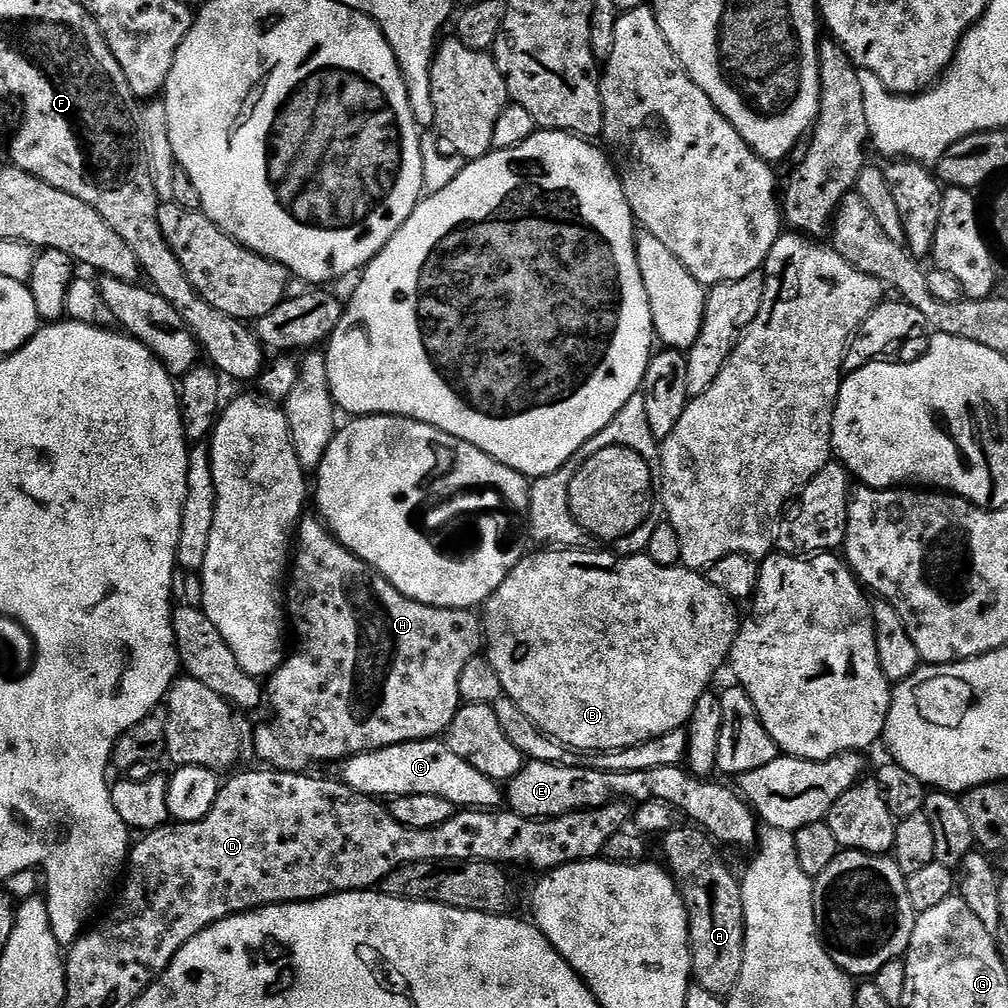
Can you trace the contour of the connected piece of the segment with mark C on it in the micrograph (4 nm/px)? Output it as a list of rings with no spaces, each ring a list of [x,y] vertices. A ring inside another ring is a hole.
[[[439,739],[415,740],[414,742],[402,742],[394,746],[379,748],[373,752],[363,752],[357,756],[343,761],[339,779],[349,784],[354,790],[373,798],[391,798],[393,796],[409,796],[410,794],[434,794],[446,798],[446,802],[456,805],[460,810],[496,810],[505,803],[506,796],[501,785],[491,780],[482,770],[474,770],[466,758],[458,758],[454,750],[450,750],[447,744]]]

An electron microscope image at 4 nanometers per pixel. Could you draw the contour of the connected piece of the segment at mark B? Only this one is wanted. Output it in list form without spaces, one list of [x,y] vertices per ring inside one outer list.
[[[536,550],[533,556],[527,554],[521,555],[520,561],[514,566],[514,570],[510,570],[510,574],[506,578],[506,582],[502,582],[502,586],[498,586],[498,590],[490,597],[486,607],[482,612],[482,623],[486,633],[486,655],[488,661],[494,666],[494,670],[498,670],[498,678],[502,678],[502,686],[504,694],[509,696],[514,702],[518,702],[518,707],[522,710],[522,714],[526,714],[526,718],[530,718],[530,722],[534,722],[552,739],[560,741],[562,744],[568,745],[569,748],[577,752],[613,752],[619,748],[629,748],[635,744],[644,744],[650,738],[658,738],[662,734],[666,734],[670,730],[678,730],[687,725],[688,719],[694,714],[694,706],[698,706],[698,698],[702,698],[704,692],[709,691],[713,687],[712,679],[720,672],[720,667],[725,667],[726,661],[732,655],[732,647],[736,641],[736,634],[740,631],[742,623],[741,617],[736,617],[737,601],[730,599],[722,589],[714,586],[708,581],[707,575],[701,574],[699,571],[683,566],[675,568],[667,568],[658,562],[654,562],[646,554],[633,554],[630,556],[621,556],[615,552],[607,550]]]

